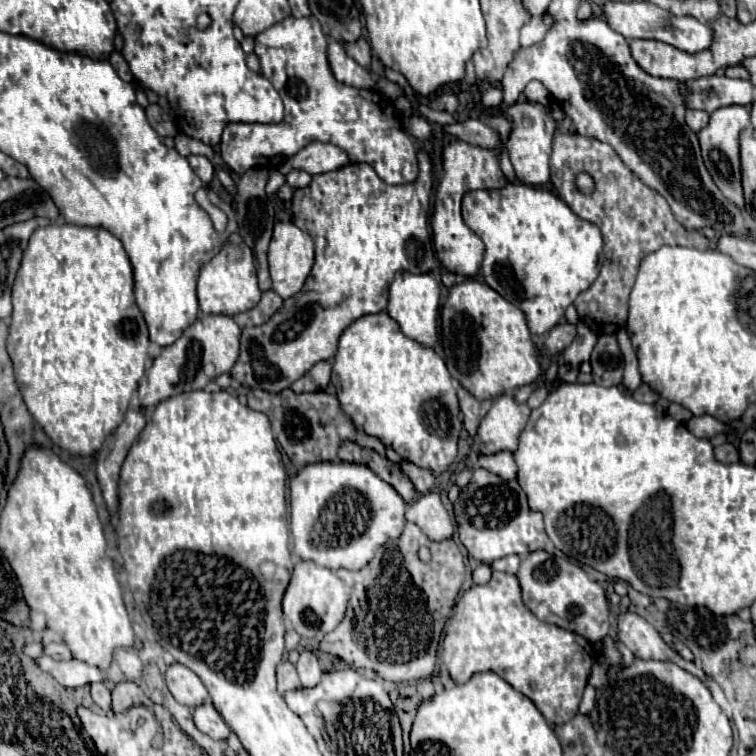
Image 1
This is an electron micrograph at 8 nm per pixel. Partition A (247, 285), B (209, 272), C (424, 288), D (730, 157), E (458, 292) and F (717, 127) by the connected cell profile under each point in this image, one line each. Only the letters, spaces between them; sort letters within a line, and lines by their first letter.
A B
C
D F
E

